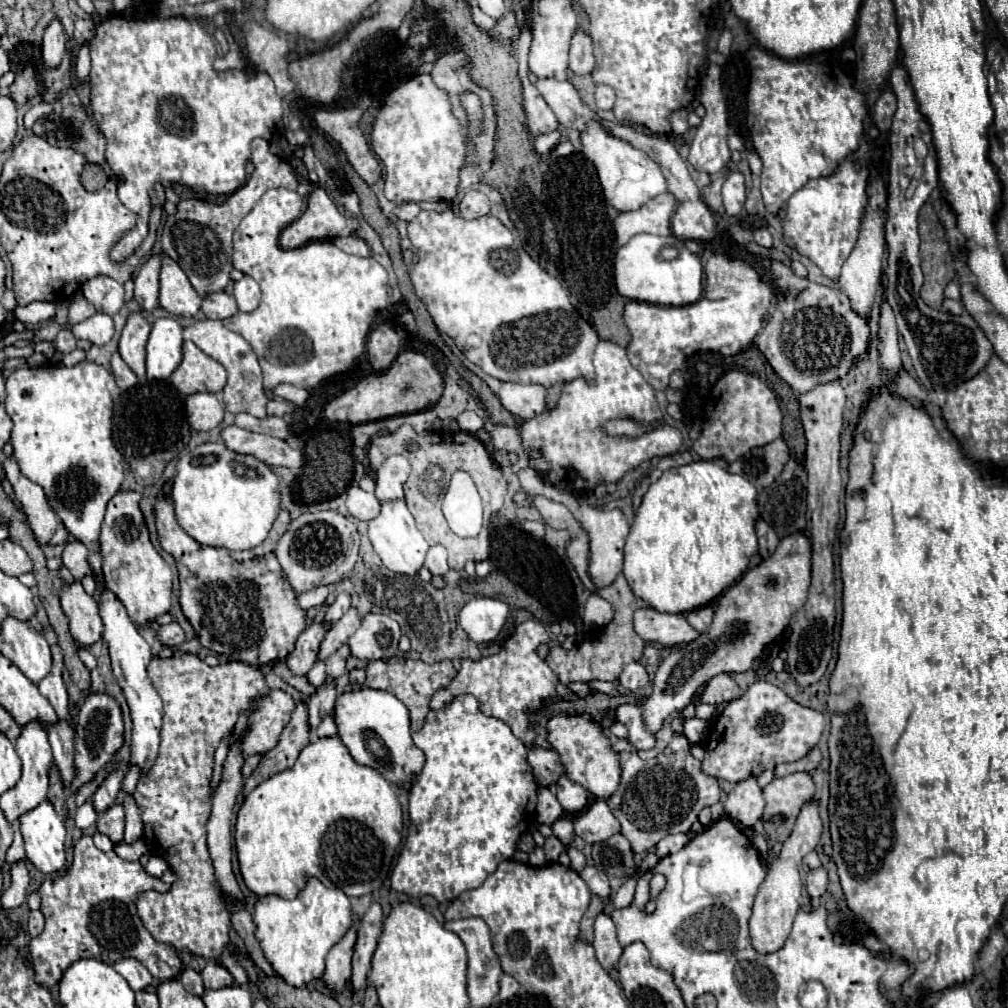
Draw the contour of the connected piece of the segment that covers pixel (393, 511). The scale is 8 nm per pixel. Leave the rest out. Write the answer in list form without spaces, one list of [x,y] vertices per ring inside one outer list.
[[[399,499],[399,501],[381,501],[379,515],[375,519],[371,519],[367,525],[369,525],[367,537],[369,537],[375,553],[385,563],[385,567],[389,567],[395,573],[415,577],[419,573],[419,569],[423,567],[425,553],[427,553],[429,545],[425,541],[425,537],[419,533],[405,501],[403,499]]]

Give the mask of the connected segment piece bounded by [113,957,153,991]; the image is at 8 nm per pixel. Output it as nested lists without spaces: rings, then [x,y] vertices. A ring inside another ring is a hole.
[[[131,957],[119,959],[117,963],[113,963],[113,967],[115,967],[117,973],[121,973],[121,975],[127,979],[127,983],[131,985],[133,991],[145,989],[145,987],[151,983],[151,979],[153,979],[151,973],[149,973],[139,961],[135,961],[135,959],[131,959]]]

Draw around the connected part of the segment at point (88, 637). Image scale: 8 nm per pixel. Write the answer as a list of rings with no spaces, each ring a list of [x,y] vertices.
[[[81,581],[61,585],[59,599],[69,619],[71,635],[79,645],[89,647],[93,641],[101,639],[103,621],[99,617],[99,605],[91,595],[85,593]]]

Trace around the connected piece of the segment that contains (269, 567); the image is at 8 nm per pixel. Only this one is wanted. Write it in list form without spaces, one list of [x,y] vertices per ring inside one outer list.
[[[157,497],[155,501],[155,527],[163,551],[171,553],[177,561],[181,583],[179,603],[189,623],[195,627],[203,647],[211,649],[225,661],[241,661],[247,665],[263,665],[271,663],[273,659],[285,659],[293,651],[295,639],[305,629],[305,611],[297,607],[297,595],[287,583],[287,577],[273,553],[255,557],[251,561],[235,561],[227,549],[197,543],[179,527],[173,513],[173,503],[167,497]]]

